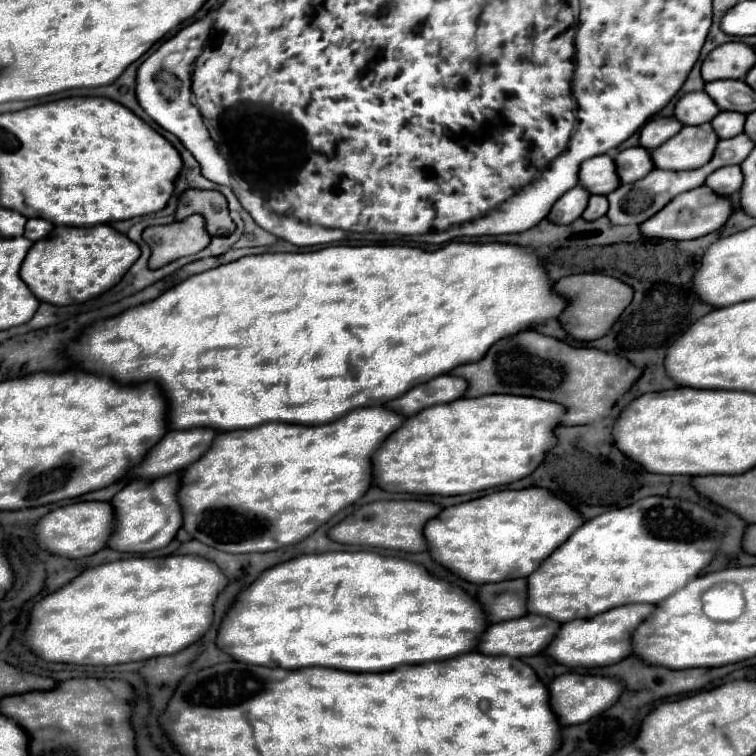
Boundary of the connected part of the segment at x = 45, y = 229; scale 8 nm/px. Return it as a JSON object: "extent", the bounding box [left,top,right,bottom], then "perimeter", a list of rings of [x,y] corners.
{"extent":[24,218,54,242],"perimeter":[[[34,218],[34,220],[28,220],[28,222],[26,222],[26,232],[24,232],[24,236],[26,236],[28,240],[36,242],[36,240],[44,238],[52,228],[54,228],[52,222],[48,222],[48,220],[40,220],[40,218]]]}

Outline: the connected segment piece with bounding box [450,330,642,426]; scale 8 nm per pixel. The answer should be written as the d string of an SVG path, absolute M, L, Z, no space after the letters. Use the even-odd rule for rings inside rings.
M524 330L498 340L482 360L456 366L450 374L468 382L468 390L464 392L466 398L484 394L520 394L550 400L566 408L560 424L576 426L602 420L642 372L638 372L628 360L622 360L622 356L596 348L576 348L556 338Z

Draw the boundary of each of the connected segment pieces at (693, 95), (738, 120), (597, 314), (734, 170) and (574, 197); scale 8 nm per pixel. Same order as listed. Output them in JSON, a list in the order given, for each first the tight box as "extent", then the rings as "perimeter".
[{"extent":[674,92,718,126],"perimeter":[[[690,92],[678,100],[674,118],[682,122],[682,126],[698,126],[710,122],[718,112],[718,106],[710,100],[710,96],[706,96],[706,92]]]},{"extent":[710,112,746,138],"perimeter":[[[720,112],[710,124],[712,124],[712,130],[716,132],[718,138],[732,138],[732,136],[738,136],[744,132],[744,122],[746,122],[746,116],[742,114],[734,114],[734,112]]]},{"extent":[552,274,634,340],"perimeter":[[[572,274],[572,276],[564,276],[554,284],[552,290],[566,300],[566,308],[562,310],[558,322],[574,340],[602,338],[608,332],[610,324],[614,324],[614,320],[630,304],[632,294],[634,294],[628,284],[624,284],[618,278],[606,276],[606,274]]]},{"extent":[706,166,742,196],"perimeter":[[[726,166],[718,168],[706,178],[706,186],[718,196],[730,196],[740,190],[742,186],[742,170],[740,166]]]},{"extent":[546,184,590,226],"perimeter":[[[578,184],[574,186],[570,192],[566,192],[550,210],[550,214],[546,216],[552,224],[560,224],[560,226],[566,226],[570,222],[574,222],[576,218],[582,216],[586,204],[588,204],[588,198],[590,194]]]}]

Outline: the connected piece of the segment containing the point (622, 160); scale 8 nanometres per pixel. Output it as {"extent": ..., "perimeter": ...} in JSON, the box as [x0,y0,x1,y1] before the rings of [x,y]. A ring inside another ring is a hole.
{"extent":[614,146,654,184],"perimeter":[[[642,146],[626,148],[626,150],[618,152],[614,162],[616,162],[616,174],[618,174],[620,184],[632,184],[654,168],[650,152]]]}

